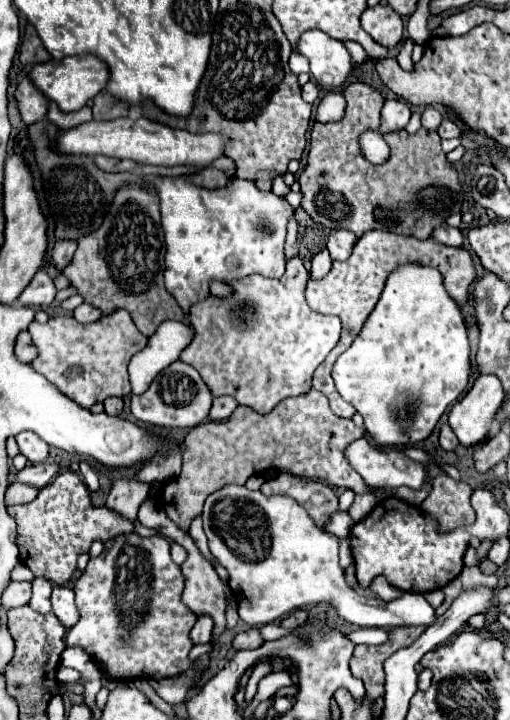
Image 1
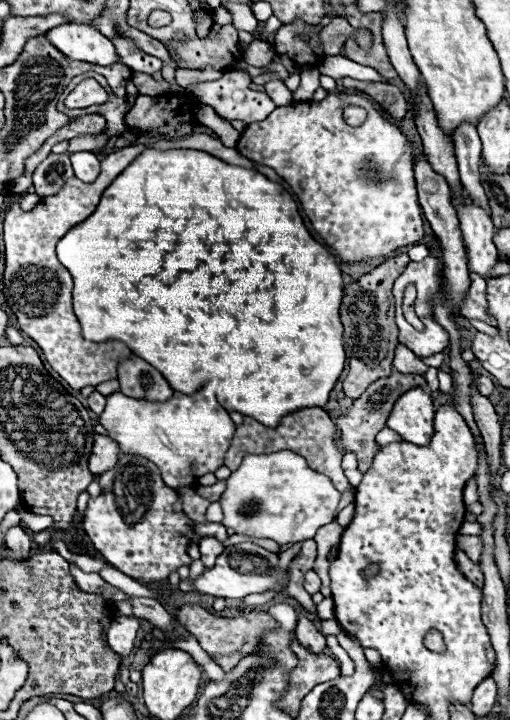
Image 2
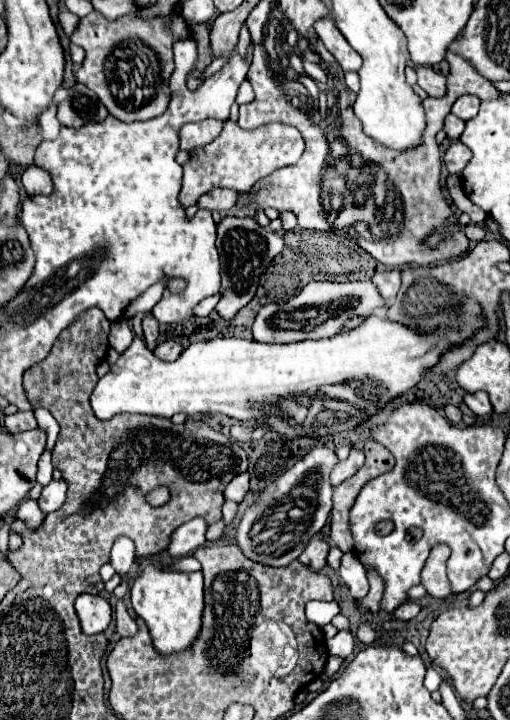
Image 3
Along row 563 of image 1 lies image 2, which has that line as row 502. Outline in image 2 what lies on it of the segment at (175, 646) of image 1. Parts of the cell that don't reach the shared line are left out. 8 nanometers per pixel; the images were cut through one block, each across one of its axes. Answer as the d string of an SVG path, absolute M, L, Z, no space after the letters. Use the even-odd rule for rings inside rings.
M122 454L112 470L98 476L98 484L102 494L88 502L82 522L86 536L110 566L144 584L164 586L174 570L192 562L186 546L198 544L200 538L192 532L188 518L172 510L176 490L162 484L150 460Z

